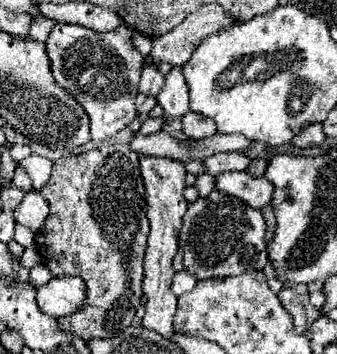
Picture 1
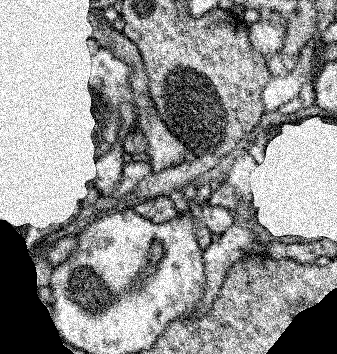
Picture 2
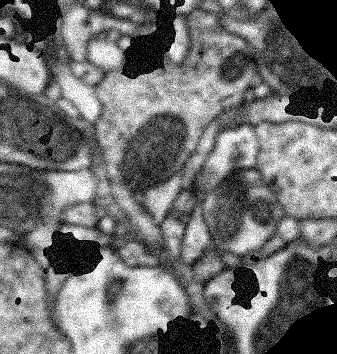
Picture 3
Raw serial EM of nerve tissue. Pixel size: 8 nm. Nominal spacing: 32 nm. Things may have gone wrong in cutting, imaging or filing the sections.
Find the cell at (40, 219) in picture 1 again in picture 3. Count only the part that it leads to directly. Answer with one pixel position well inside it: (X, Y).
(104, 52)

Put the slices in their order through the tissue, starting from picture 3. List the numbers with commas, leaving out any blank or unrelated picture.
3, 2, 1

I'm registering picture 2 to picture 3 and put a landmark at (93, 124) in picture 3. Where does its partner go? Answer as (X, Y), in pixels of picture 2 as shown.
(264, 112)

